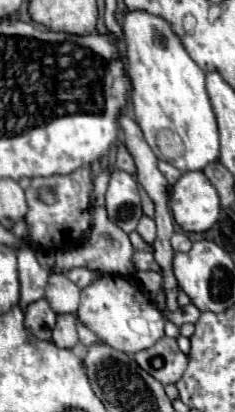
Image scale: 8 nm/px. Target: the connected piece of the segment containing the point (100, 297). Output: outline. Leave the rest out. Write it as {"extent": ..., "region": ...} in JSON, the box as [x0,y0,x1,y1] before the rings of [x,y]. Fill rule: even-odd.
{"extent":[77,274,165,354],"region":[[[97,274],[97,278],[81,290],[77,320],[87,326],[99,340],[127,354],[137,354],[139,350],[151,348],[159,338],[165,336],[165,320],[161,318],[151,298],[141,298],[139,292],[141,290],[137,288],[137,282],[115,282],[113,274]]]}

